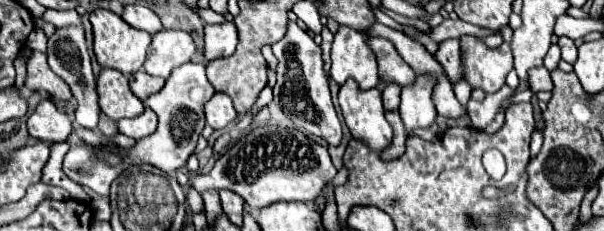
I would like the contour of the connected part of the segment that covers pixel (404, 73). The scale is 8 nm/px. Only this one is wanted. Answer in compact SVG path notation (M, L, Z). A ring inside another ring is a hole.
M368 37L368 45L378 57L378 75L380 75L380 85L384 83L396 83L400 87L412 85L416 79L416 73L412 67L398 55L396 47L392 41L382 39L382 37Z

